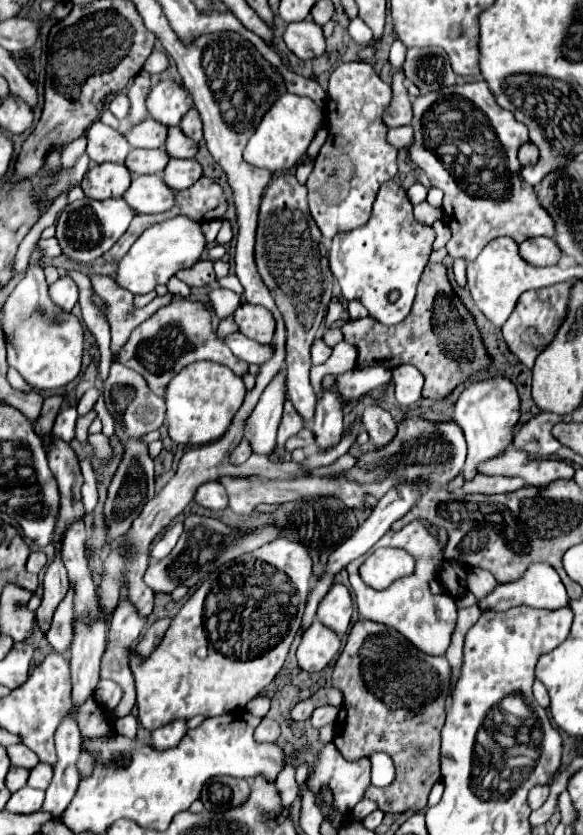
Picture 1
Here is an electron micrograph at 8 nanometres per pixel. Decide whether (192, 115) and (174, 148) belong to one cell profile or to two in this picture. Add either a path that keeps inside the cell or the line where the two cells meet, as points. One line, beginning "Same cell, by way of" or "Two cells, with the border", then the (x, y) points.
Two cells, with the border (179, 126), (181, 128), (181, 131), (184, 132), (184, 134), (188, 136), (188, 138), (194, 139), (197, 143), (199, 143)

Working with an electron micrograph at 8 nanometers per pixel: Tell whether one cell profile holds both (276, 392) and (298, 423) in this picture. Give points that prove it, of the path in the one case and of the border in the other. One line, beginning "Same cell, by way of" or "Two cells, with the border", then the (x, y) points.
Two cells, with the border (278, 449), (277, 431), (283, 416), (284, 402), (287, 399)

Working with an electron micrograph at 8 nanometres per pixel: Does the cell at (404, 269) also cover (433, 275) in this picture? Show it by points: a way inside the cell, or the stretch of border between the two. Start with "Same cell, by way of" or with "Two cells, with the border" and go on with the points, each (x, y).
Two cells, with the border (369, 315), (385, 326), (400, 324), (411, 312), (413, 301), (417, 294), (418, 282), (421, 280), (422, 272), (429, 263)

